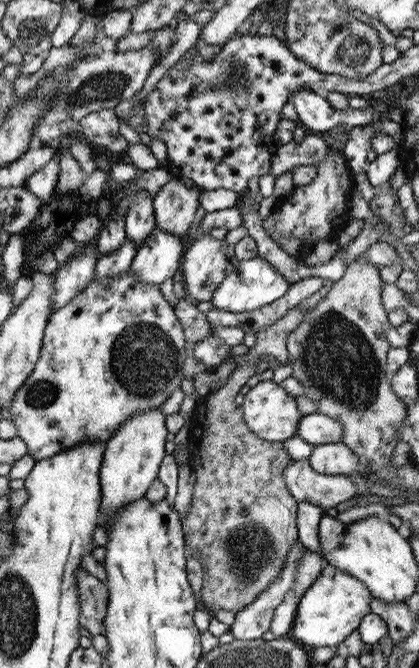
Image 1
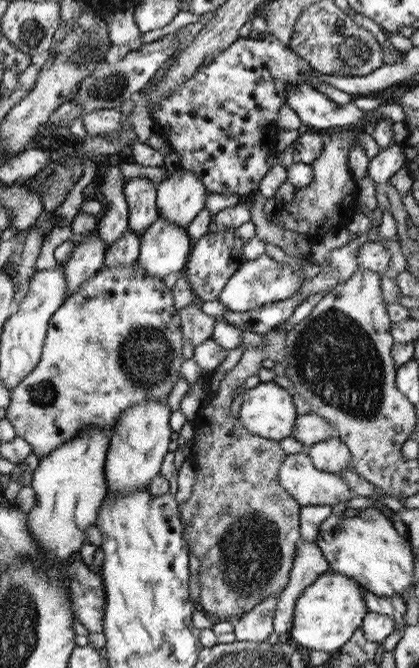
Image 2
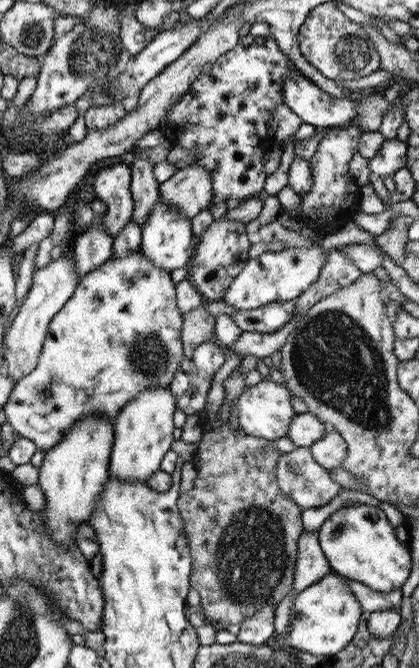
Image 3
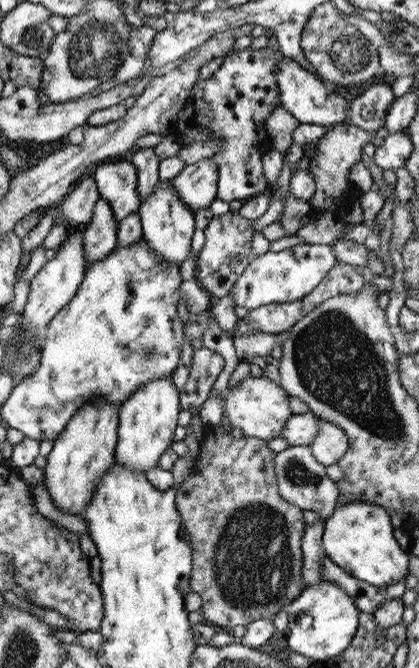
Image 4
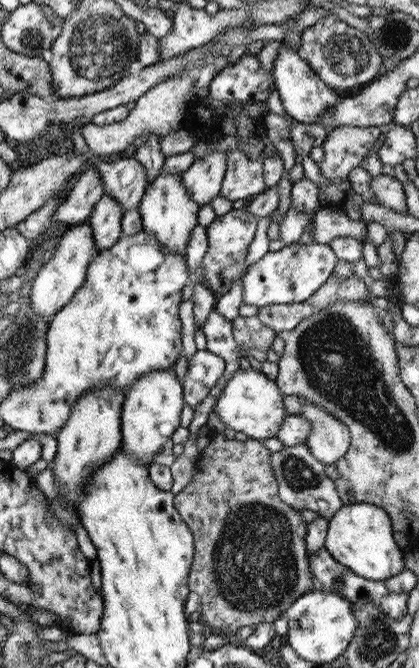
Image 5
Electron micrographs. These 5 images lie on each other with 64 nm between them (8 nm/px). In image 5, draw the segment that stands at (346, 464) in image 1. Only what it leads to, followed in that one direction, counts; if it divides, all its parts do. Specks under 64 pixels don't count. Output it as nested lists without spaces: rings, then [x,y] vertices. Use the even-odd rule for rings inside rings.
[[[303,398],[299,402],[303,404],[299,416],[307,418],[311,424],[311,434],[305,440],[309,454],[323,464],[333,464],[339,458],[343,458],[347,454],[351,440],[347,426],[337,418],[333,418],[323,408],[313,406],[313,402],[307,402]]]

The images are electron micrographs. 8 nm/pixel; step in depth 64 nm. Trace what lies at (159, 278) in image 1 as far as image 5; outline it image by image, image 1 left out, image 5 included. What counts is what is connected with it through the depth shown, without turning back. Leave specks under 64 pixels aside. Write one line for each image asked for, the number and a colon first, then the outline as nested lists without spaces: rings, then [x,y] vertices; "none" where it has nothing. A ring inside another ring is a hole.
2: [[[157,214],[155,222],[141,236],[139,258],[135,262],[145,268],[147,276],[163,280],[167,274],[185,268],[191,246],[193,240],[187,236],[187,230],[163,222]]]
3: [[[157,196],[157,202],[151,210],[151,216],[145,220],[141,228],[141,254],[155,266],[163,270],[177,270],[189,266],[189,260],[195,254],[193,244],[193,232],[191,232],[191,220],[181,218],[175,210],[167,208],[161,198]]]
4: [[[157,182],[153,194],[143,204],[139,204],[137,214],[141,220],[145,246],[161,260],[181,266],[183,260],[189,258],[191,236],[195,232],[195,212],[191,212],[191,208],[183,204],[183,200],[179,200],[179,196],[173,192],[169,182]]]
5: [[[159,174],[147,188],[145,194],[141,198],[141,202],[137,204],[137,212],[141,218],[141,226],[143,232],[153,236],[155,242],[171,254],[183,256],[187,252],[187,244],[189,244],[189,236],[193,232],[193,228],[197,226],[197,212],[201,208],[189,200],[185,186],[181,184],[181,174]]]

